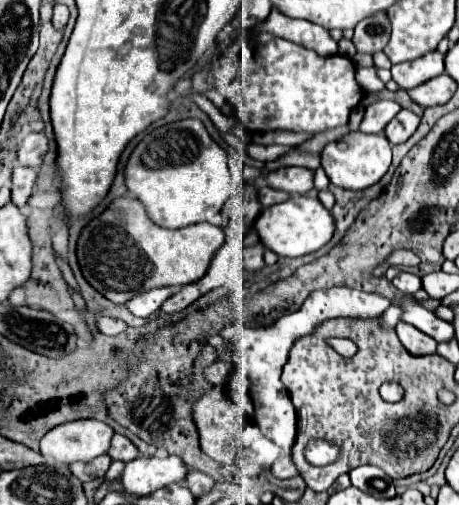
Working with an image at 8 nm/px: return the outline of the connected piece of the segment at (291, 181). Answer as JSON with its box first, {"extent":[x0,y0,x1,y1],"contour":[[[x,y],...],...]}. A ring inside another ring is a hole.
{"extent":[264,167,314,195],"contour":[[[282,167],[264,175],[268,187],[276,187],[290,195],[304,195],[314,187],[314,173],[304,167]]]}

